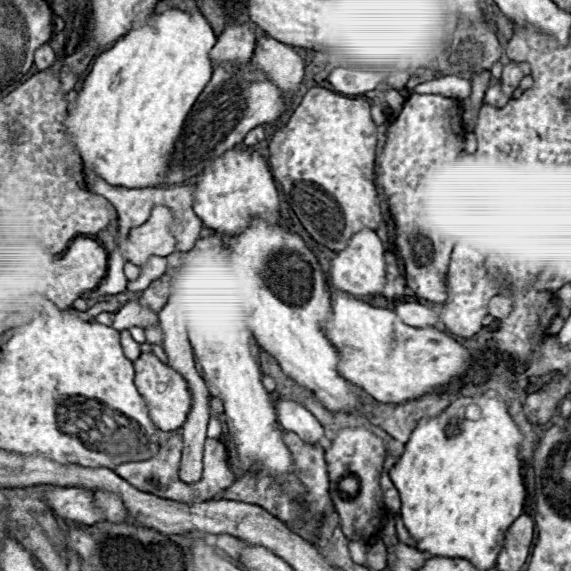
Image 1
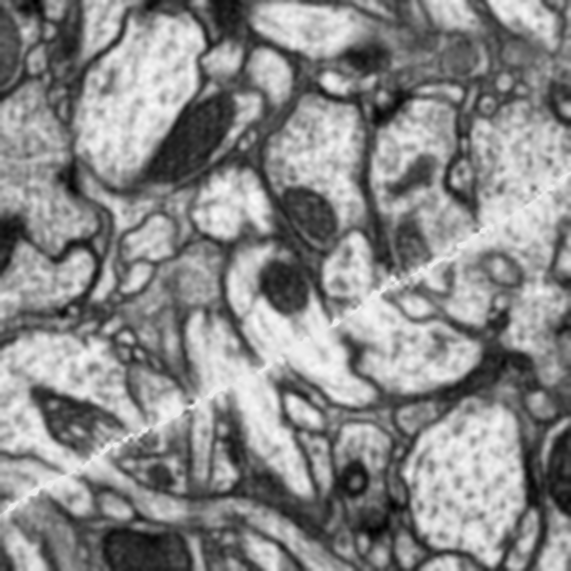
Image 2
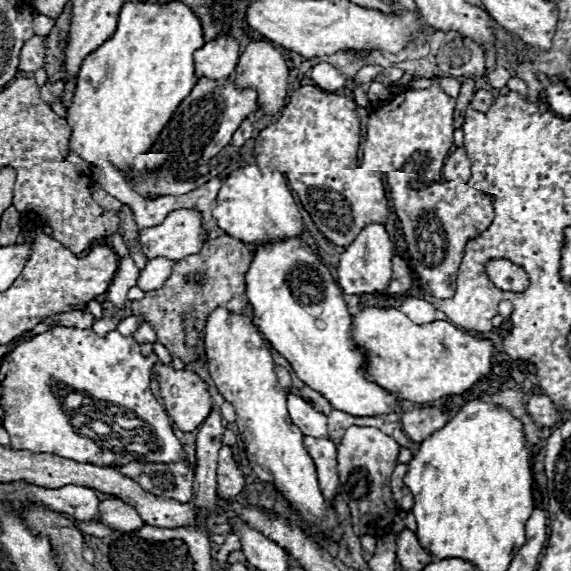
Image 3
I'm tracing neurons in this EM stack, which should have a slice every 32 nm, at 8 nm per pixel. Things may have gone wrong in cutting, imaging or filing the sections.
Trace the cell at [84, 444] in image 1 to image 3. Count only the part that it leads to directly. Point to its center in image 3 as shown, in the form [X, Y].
[88, 398]

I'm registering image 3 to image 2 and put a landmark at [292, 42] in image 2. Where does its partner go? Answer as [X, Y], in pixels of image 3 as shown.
[287, 36]

